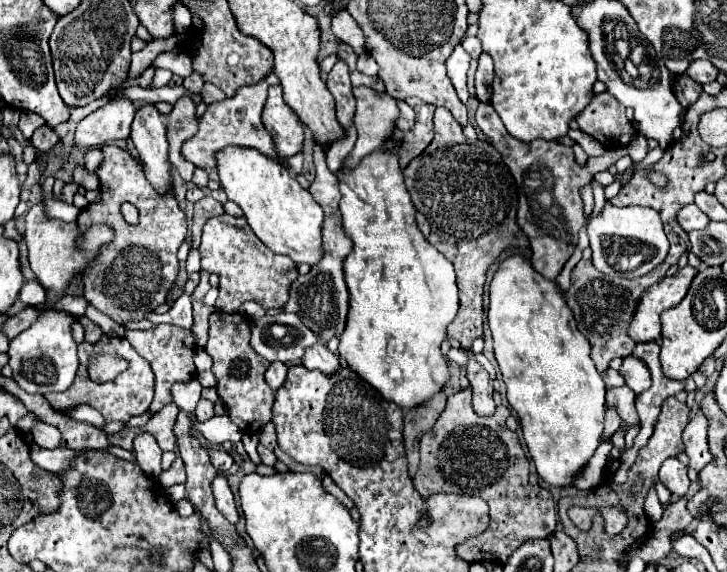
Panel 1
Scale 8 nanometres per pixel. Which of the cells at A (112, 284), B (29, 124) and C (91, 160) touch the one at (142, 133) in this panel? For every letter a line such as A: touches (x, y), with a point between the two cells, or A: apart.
A: touches (152, 183)
B: apart
C: apart

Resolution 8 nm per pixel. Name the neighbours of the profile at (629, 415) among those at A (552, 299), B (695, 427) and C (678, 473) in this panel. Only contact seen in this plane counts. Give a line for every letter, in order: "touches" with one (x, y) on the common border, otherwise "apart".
A: touches (605, 397)
B: apart
C: apart

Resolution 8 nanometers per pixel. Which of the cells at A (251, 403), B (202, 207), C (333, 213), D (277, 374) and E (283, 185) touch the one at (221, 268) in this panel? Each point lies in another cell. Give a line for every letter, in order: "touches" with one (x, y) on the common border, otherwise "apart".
A: touches (227, 312)
B: touches (204, 224)
C: touches (288, 291)
D: apart
E: touches (266, 245)

